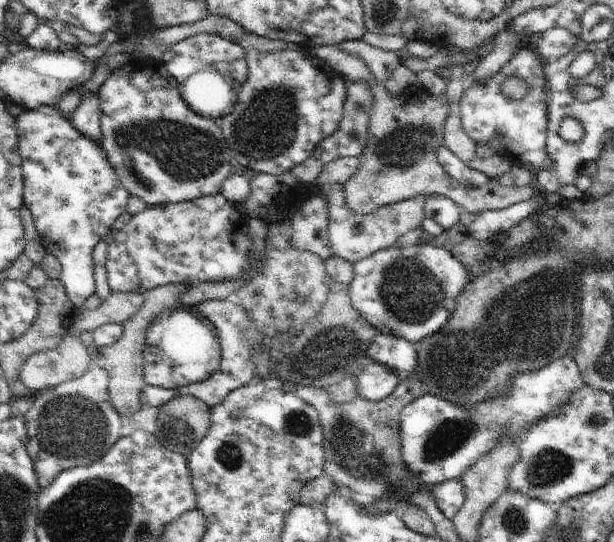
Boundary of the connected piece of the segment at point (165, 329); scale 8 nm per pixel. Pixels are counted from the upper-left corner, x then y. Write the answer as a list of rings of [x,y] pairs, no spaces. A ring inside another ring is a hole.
[[[178,307],[161,312],[145,336],[143,381],[148,386],[178,390],[214,376],[221,363],[224,345],[217,328],[196,308]]]

